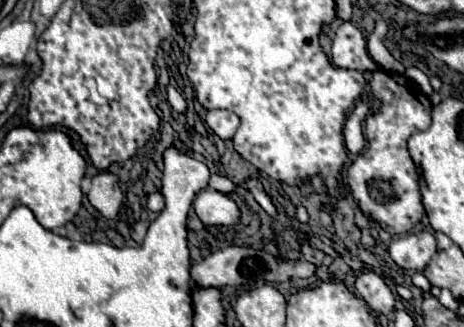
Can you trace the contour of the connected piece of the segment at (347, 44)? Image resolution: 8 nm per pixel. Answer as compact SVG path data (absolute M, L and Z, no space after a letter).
M345 21L333 39L331 61L335 67L357 69L357 71L383 70L367 55L367 43L361 31L351 21Z

